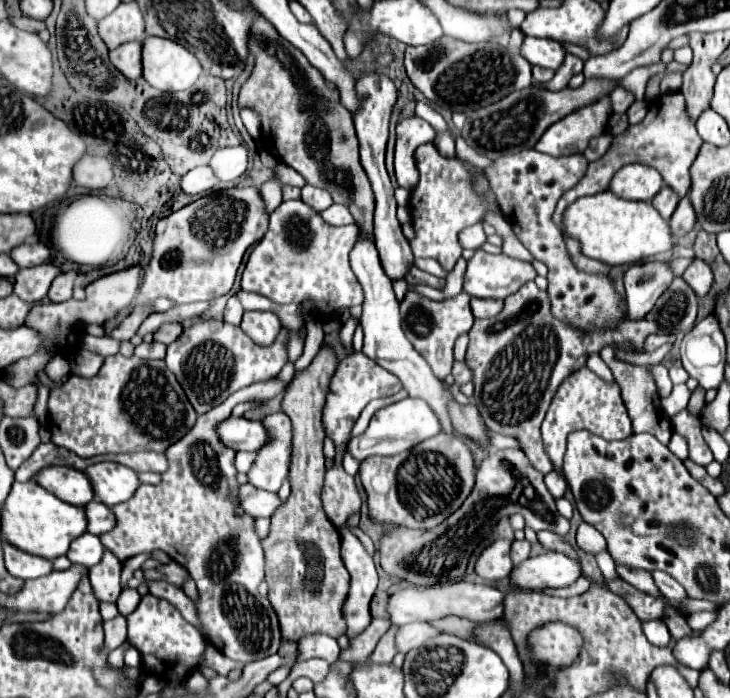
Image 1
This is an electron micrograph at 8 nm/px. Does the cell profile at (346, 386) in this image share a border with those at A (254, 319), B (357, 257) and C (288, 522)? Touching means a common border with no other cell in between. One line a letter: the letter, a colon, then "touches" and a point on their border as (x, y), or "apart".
A: apart
B: touches (383, 368)
C: touches (325, 400)

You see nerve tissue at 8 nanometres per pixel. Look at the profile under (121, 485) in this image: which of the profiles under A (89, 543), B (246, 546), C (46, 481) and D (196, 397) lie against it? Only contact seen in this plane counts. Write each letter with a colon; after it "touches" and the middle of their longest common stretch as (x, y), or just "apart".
A: apart
B: touches (129, 498)
C: touches (90, 482)
D: apart

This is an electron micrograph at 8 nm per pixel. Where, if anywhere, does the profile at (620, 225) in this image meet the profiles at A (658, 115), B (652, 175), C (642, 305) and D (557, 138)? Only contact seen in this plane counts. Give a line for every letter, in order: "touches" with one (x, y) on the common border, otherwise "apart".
A: touches (574, 237)
B: touches (627, 199)
C: touches (644, 260)
D: apart

